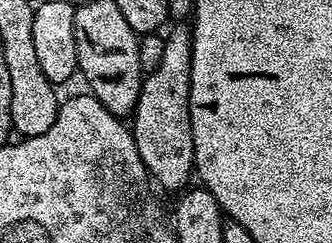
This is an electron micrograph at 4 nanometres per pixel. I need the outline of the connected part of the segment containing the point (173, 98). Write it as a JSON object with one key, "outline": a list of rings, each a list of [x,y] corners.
{"outline":[[[175,26],[165,36],[165,51],[157,70],[146,73],[133,113],[133,131],[137,154],[147,168],[147,175],[160,189],[188,187],[187,179],[193,176],[193,130],[189,114],[189,90],[191,89],[191,30],[187,26]]]}

